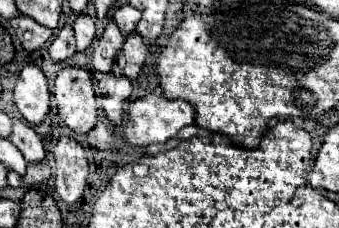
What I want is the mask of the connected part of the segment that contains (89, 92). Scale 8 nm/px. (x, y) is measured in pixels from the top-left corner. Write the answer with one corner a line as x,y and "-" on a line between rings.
66,67
54,81
58,115
74,133
88,133
96,125
96,93
90,73
80,67

